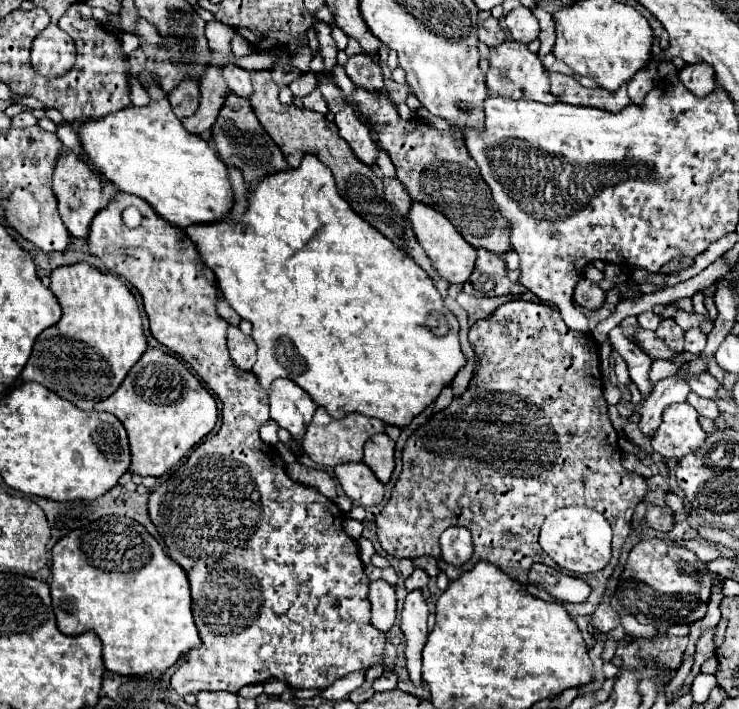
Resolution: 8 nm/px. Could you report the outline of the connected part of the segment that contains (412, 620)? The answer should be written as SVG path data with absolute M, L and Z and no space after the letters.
M414 589L406 595L404 599L404 609L402 609L402 631L406 637L406 661L408 661L408 673L410 679L420 685L422 675L422 647L426 643L428 631L426 631L426 621L428 621L428 605L422 595L422 589Z

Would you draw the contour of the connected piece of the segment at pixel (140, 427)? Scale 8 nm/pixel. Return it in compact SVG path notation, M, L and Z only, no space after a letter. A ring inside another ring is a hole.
M148 347L116 393L96 403L94 409L108 411L124 423L132 453L130 469L142 477L160 477L180 463L182 457L214 429L218 419L218 405L208 389L204 389L178 357L160 347Z

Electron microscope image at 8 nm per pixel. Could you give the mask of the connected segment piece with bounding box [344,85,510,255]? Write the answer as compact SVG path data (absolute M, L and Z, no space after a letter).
M356 85L344 101L370 127L372 139L390 155L396 177L412 201L420 201L442 213L472 247L484 247L496 255L510 249L508 225L504 217L500 217L478 165L468 155L462 133L456 133L456 129L440 131L418 119L402 119L386 91L368 91Z

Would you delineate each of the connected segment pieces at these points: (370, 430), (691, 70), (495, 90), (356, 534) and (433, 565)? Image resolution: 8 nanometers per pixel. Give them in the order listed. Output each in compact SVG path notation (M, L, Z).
M318 407L312 423L308 425L308 429L302 437L304 453L320 465L340 465L340 463L346 463L346 461L362 461L364 443L374 433L384 431L384 421L380 421L376 417L366 417L366 415L360 415L360 413L348 413L342 419L334 419L334 417L328 417L328 415L330 413L324 407Z
M694 63L694 65L686 65L680 73L678 73L680 81L684 83L686 89L690 89L696 97L704 97L708 93L712 93L716 89L716 79L714 79L714 71L710 65L706 63Z
M506 41L502 45L496 45L490 49L490 69L486 73L486 87L490 97L514 97L514 99L528 99L528 101L540 101L540 103L556 103L558 97L550 93L546 87L550 87L548 71L542 67L536 53L528 49L526 43L518 41Z
M347 516L346 521L344 521L344 531L346 531L352 539L358 540L362 537L363 525L361 522Z
M422 556L413 560L414 567L422 567L430 577L435 577L439 573L437 559L431 556Z

